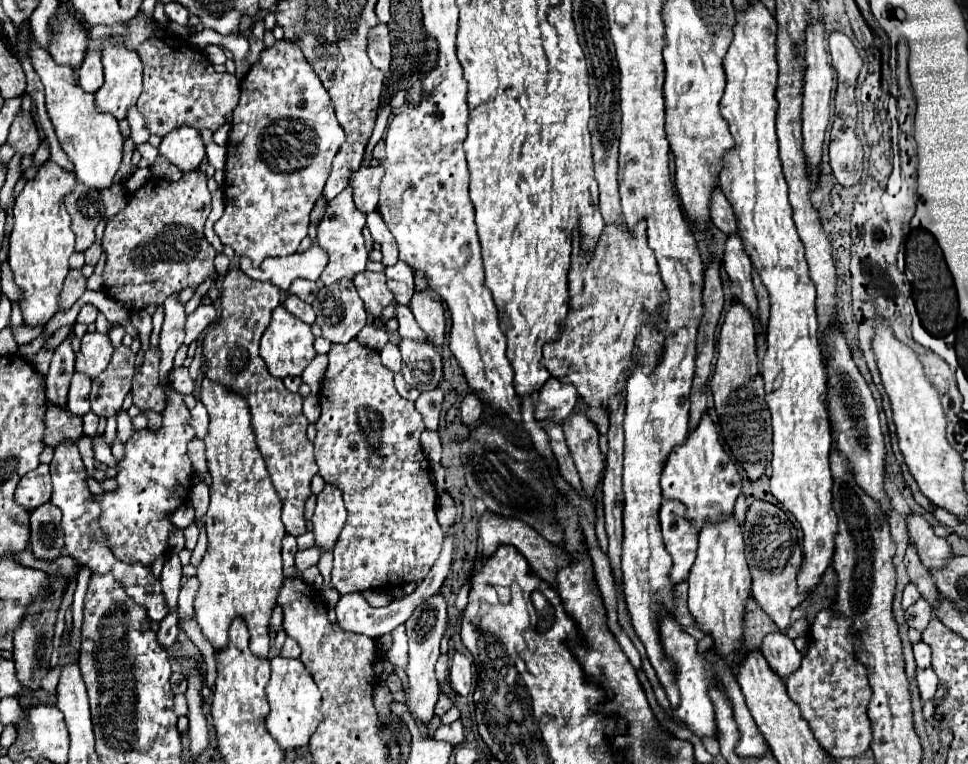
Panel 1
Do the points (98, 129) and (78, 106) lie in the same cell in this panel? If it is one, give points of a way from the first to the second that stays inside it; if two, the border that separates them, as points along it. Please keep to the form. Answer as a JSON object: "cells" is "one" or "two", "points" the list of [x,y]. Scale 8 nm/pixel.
{"cells":"one","points":[[87,117]]}

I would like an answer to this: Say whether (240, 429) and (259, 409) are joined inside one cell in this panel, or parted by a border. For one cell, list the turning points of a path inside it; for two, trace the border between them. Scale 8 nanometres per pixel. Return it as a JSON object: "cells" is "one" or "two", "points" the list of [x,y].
{"cells":"two","points":[[225,388],[225,390],[234,391],[235,394],[241,395],[243,400],[246,400],[251,415],[251,430],[254,432],[255,442],[265,461]]}

